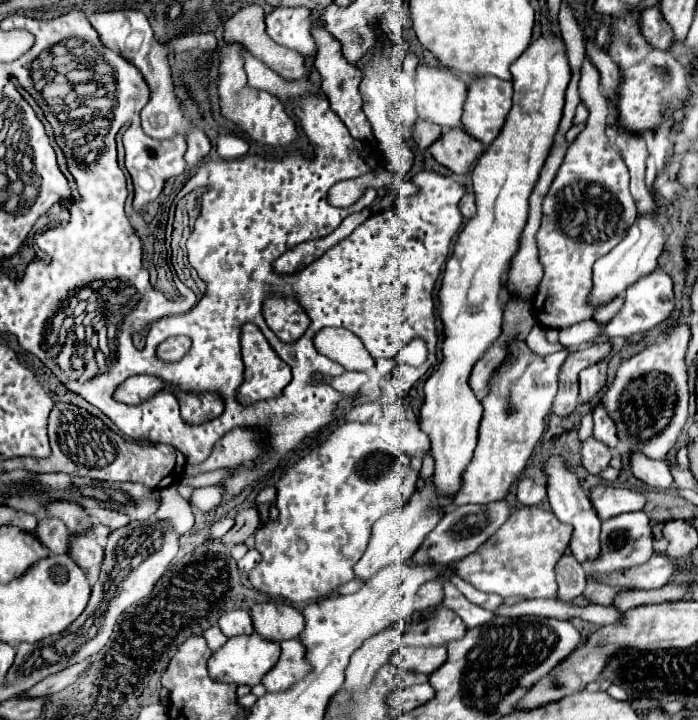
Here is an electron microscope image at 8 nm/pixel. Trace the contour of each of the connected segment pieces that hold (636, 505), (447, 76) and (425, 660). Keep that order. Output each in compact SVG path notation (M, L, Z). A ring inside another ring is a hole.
M595 486L591 488L591 502L601 520L613 518L623 512L643 510L647 498L637 490L613 488L613 486Z
M419 64L415 88L419 118L445 130L451 126L461 126L463 102L467 100L467 82L459 80L455 72Z
M403 646L391 654L389 662L403 672L421 672L433 674L447 660L447 648L421 648L421 646Z

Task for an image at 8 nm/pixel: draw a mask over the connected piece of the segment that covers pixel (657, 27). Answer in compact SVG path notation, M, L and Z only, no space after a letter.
M659 6L643 10L637 22L639 22L643 38L647 38L647 42L651 46L655 46L659 50L667 50L671 46L671 40L673 40L671 26L667 26L667 22L663 20Z

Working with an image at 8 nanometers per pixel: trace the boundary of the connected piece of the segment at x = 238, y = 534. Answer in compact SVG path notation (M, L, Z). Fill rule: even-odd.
M247 508L241 510L235 518L235 526L231 528L231 532L227 532L223 538L219 538L223 544L237 544L237 542L245 542L257 528L261 526L261 518L259 518L259 510Z

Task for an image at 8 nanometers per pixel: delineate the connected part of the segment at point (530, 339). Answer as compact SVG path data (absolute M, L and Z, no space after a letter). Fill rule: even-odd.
M535 322L533 328L531 328L531 332L529 332L527 338L525 338L525 342L529 344L529 348L531 348L535 354L547 356L547 354L551 354L551 352L557 352L557 350L565 348L561 342L551 344L551 342L545 338L545 332L547 332L545 326L539 326L539 322Z

